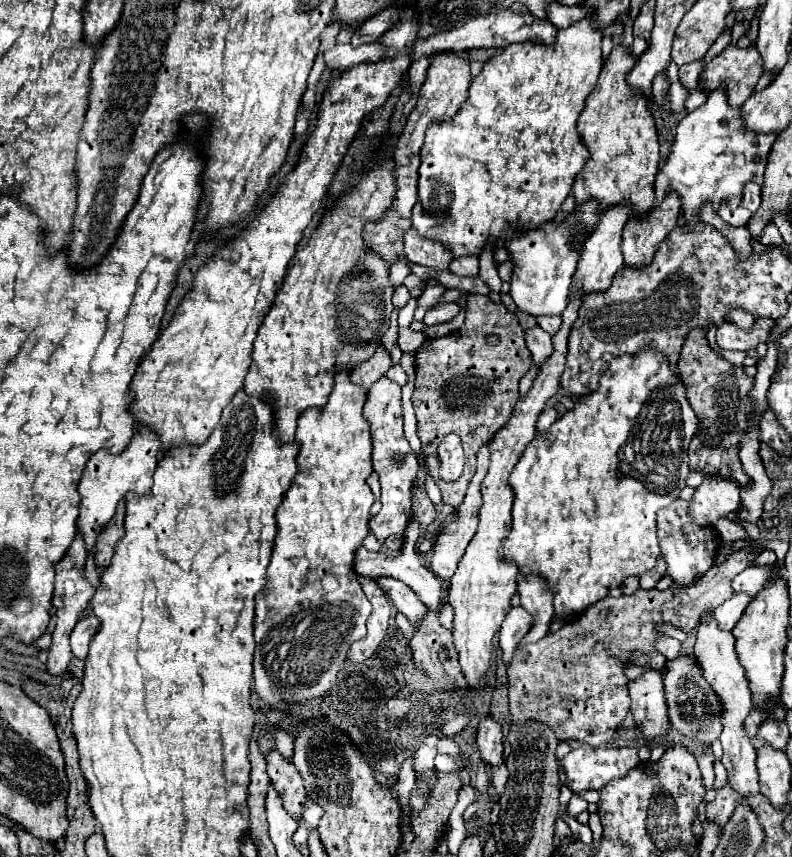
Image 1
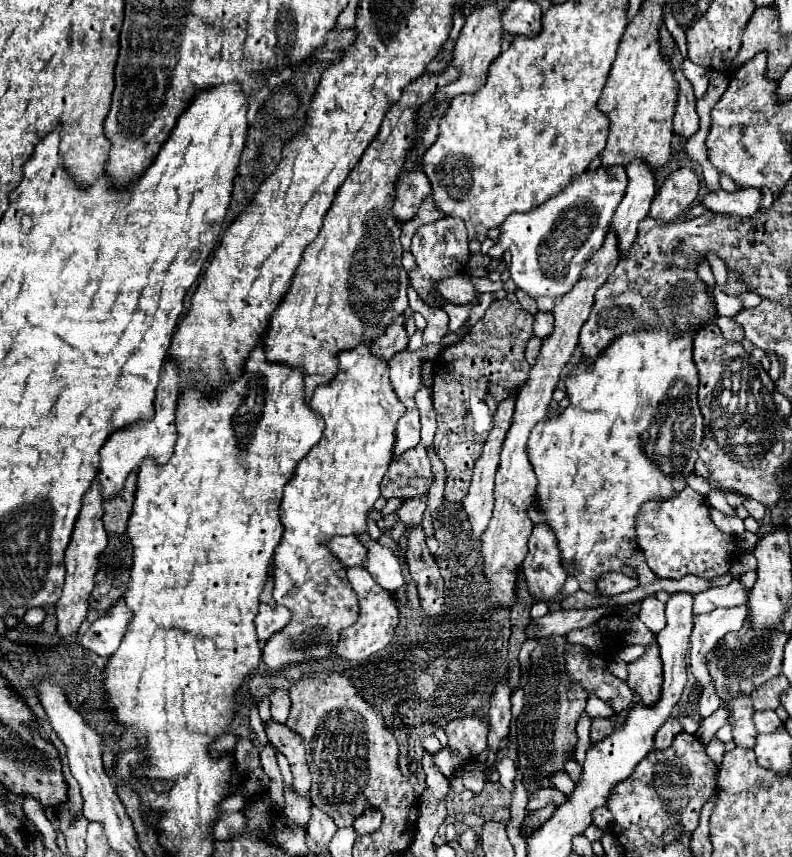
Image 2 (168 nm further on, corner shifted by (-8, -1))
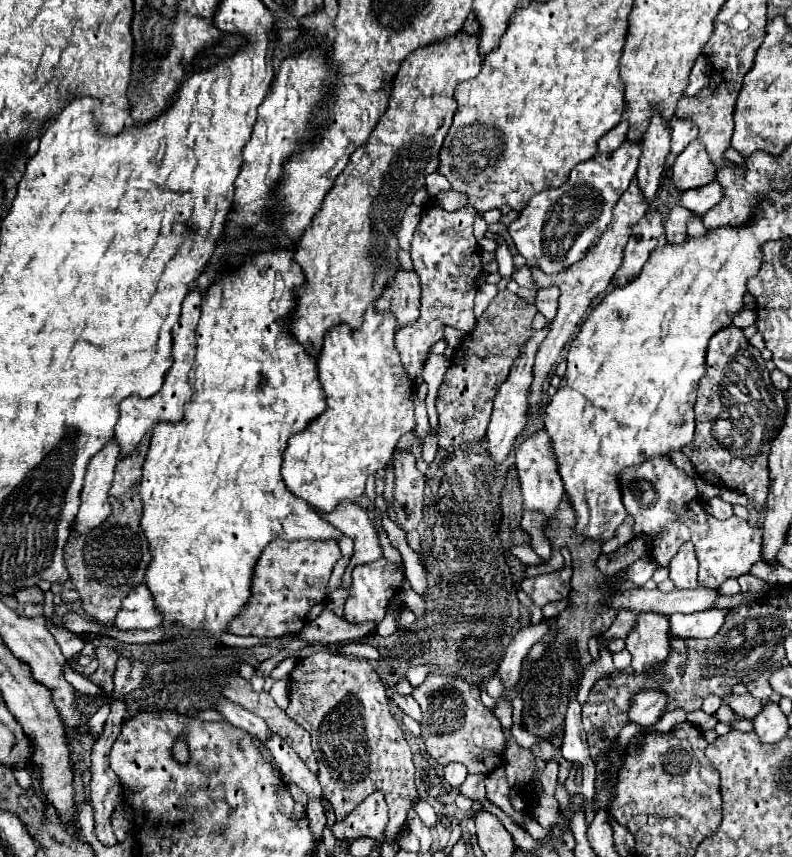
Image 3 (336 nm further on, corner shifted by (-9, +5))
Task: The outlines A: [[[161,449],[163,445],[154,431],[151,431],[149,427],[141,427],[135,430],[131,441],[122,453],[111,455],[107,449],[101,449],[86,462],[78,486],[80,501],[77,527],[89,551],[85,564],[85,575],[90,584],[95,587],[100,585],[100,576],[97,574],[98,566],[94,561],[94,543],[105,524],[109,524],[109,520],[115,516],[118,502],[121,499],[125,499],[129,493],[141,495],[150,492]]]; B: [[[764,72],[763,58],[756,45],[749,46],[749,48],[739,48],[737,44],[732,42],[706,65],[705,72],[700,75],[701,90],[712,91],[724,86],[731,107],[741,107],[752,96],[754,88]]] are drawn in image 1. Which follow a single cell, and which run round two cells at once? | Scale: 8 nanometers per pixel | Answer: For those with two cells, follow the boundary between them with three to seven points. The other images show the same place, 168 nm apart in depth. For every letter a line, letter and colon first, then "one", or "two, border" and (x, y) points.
A: one
B: one

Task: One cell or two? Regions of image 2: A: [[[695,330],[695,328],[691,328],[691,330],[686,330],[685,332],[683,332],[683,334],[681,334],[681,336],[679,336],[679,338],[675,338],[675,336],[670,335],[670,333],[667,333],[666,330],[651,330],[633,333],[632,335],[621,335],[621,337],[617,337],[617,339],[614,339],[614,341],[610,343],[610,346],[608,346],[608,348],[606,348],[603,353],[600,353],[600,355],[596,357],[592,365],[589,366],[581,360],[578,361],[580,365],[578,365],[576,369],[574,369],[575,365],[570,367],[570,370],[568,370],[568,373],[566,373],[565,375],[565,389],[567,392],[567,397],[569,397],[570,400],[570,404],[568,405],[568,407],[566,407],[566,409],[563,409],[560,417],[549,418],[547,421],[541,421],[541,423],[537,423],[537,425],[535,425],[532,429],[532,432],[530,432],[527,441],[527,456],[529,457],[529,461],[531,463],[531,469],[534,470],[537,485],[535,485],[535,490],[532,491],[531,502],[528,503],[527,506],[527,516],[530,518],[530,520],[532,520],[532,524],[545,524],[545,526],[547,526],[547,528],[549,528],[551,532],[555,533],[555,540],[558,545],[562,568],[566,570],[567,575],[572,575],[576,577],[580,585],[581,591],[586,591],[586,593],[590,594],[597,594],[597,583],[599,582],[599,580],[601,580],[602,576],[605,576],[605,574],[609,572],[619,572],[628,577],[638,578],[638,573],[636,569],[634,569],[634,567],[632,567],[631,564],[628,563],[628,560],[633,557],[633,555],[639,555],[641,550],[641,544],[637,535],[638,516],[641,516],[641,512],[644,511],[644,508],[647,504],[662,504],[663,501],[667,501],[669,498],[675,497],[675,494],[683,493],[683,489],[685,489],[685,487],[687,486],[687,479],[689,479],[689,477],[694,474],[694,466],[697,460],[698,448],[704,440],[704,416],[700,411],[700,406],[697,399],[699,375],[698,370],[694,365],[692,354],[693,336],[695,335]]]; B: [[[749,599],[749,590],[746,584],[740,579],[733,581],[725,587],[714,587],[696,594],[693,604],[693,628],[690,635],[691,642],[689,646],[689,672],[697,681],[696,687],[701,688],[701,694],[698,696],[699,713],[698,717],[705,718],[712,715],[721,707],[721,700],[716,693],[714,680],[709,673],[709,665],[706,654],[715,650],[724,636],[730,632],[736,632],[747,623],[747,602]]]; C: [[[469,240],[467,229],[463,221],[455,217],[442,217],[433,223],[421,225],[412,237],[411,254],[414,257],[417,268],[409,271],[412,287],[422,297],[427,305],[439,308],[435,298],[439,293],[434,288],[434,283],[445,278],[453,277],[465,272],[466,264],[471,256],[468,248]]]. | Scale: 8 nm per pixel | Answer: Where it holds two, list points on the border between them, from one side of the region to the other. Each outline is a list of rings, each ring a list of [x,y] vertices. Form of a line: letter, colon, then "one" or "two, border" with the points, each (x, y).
A: one
B: two, border (746, 604), (718, 607), (695, 615)
C: one

